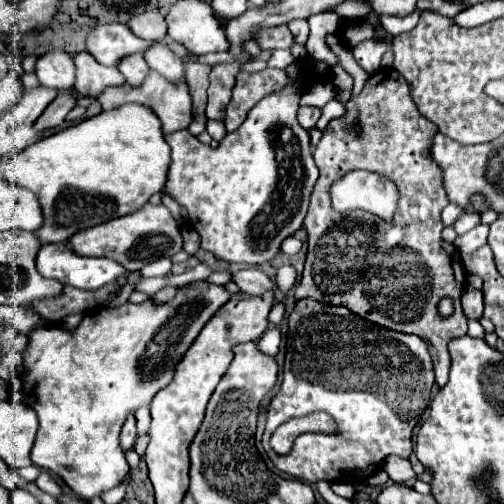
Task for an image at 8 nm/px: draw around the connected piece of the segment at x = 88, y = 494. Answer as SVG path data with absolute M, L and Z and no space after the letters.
M195 282L179 288L177 298L165 304L155 304L153 300L143 304L125 302L113 310L101 308L85 314L75 330L65 330L59 324L33 330L23 352L25 374L19 384L23 398L27 398L27 404L37 412L41 422L31 452L33 464L59 474L65 484L85 500L121 484L129 474L129 464L119 444L119 432L127 414L137 410L141 404L149 404L151 398L171 382L175 364L181 360L205 322L229 300L229 296L231 294L223 286Z

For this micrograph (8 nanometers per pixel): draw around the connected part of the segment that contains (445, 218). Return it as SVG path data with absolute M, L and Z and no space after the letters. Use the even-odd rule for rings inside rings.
M451 202L451 204L447 204L447 206L445 206L445 210L443 210L441 213L442 222L445 222L445 227L450 226L463 213L464 211L461 207Z

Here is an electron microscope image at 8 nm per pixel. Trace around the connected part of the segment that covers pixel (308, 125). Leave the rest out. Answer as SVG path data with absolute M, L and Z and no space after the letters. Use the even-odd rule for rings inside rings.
M301 106L299 112L297 112L297 122L305 128L305 130L311 130L315 126L315 122L319 120L321 116L321 110L319 108L313 108L313 106Z

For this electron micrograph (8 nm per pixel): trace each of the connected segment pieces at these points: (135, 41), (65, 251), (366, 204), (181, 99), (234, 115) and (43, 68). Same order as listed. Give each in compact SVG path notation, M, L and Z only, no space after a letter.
M105 24L97 26L87 38L87 52L105 66L117 66L119 60L131 54L143 54L153 42L137 38L127 24Z
M67 242L61 244L45 244L37 254L37 272L45 278L55 278L61 284L69 284L81 290L97 290L105 284L117 282L119 276L125 276L127 270L109 258L85 258L71 250Z
M355 170L331 186L331 200L337 212L365 210L391 222L393 210L397 208L397 186L385 176Z
M155 70L149 72L149 78L145 78L145 82L137 88L125 84L125 86L113 86L113 90L105 90L105 94L101 94L101 98L97 98L103 106L103 110L111 110L117 108L121 104L137 102L143 106L149 106L155 110L155 114L159 116L159 120L163 122L163 132L175 132L175 130L183 130L191 124L193 120L193 112L191 112L191 96L189 96L189 88L187 84L181 82L181 86L173 86L171 82L165 82L165 78L161 78L161 74L157 74Z
M265 68L261 72L241 72L232 89L231 102L227 104L227 110L225 110L227 132L237 130L245 122L247 112L261 98L283 90L289 82L291 82L291 76L287 70Z
M49 50L37 60L37 78L41 86L55 90L71 90L75 84L73 56L63 50Z

